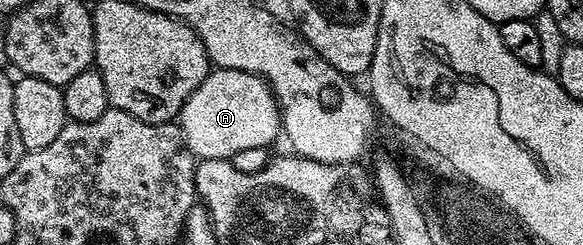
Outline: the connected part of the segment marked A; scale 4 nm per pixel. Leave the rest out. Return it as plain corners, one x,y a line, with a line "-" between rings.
215,68
208,71
207,77
179,111
177,123
183,130
183,141
199,160
231,160
241,150
267,148
281,136
281,109
270,84
262,76
252,72
242,72
232,68

